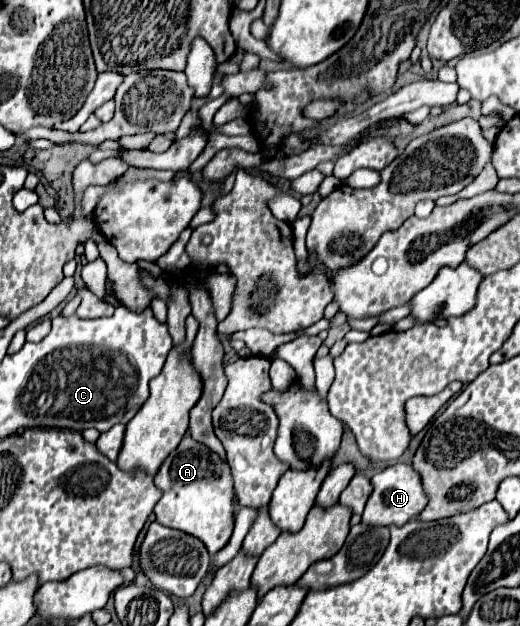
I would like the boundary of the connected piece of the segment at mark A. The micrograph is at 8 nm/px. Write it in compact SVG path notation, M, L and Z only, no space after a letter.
M185 434L179 448L175 448L173 454L165 458L153 480L163 492L161 500L155 504L155 516L159 524L199 538L211 556L229 542L235 524L233 476L229 464L213 450Z

